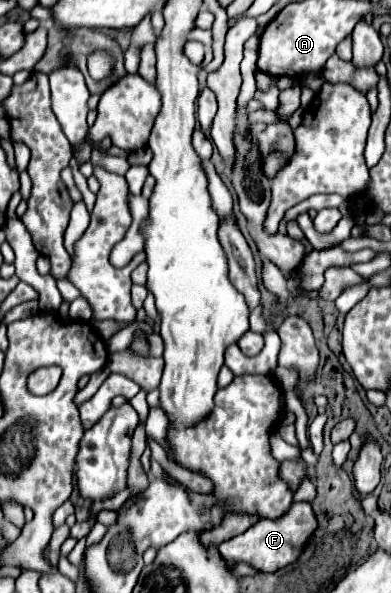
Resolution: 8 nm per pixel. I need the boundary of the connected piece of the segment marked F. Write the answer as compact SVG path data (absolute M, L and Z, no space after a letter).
M294 503L288 509L288 513L284 513L282 517L260 519L258 525L252 525L246 533L224 541L218 549L222 557L226 557L226 561L234 561L234 563L242 561L256 567L258 571L276 573L278 569L292 565L302 555L302 551L306 549L306 543L310 541L316 529L318 529L318 521L310 503Z

